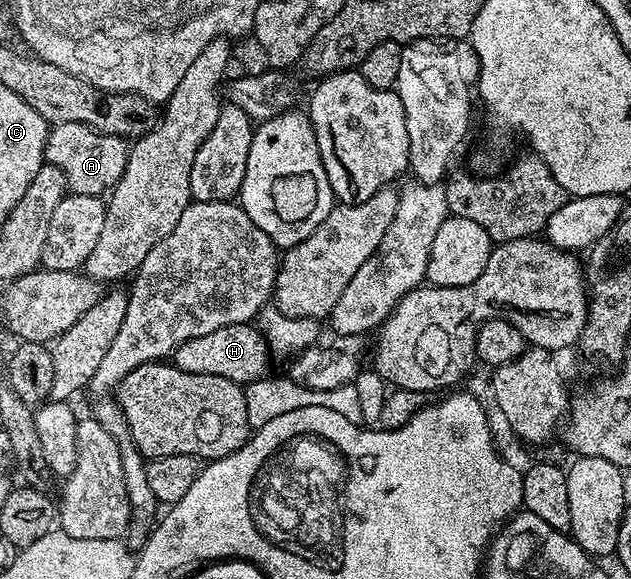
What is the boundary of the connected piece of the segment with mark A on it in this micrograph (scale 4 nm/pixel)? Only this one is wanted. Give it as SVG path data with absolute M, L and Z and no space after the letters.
M57 122L49 129L44 157L47 165L63 172L65 187L71 193L104 196L126 172L129 149L129 143L118 136L100 134L86 124Z

